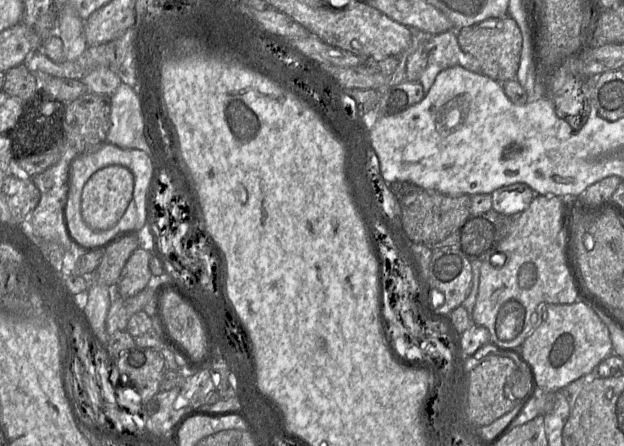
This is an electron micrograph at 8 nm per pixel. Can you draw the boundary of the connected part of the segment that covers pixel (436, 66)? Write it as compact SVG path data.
M454 29L431 36L425 47L428 54L427 66L418 80L425 94L444 69L459 65L471 72L480 72L478 61L459 46Z

